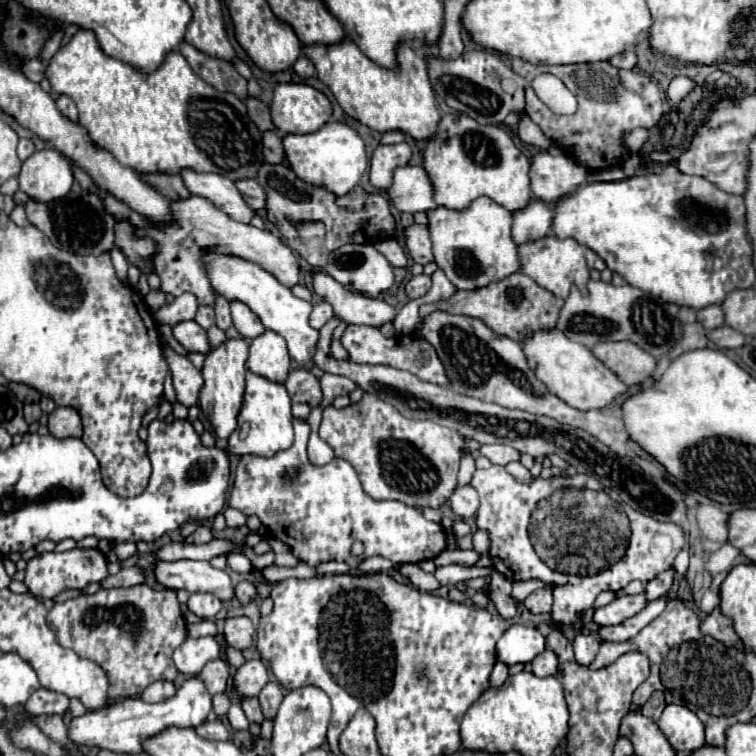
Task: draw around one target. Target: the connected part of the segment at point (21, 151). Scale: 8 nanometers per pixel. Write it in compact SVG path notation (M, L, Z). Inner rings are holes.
M21 138L21 140L19 140L19 146L17 146L17 156L19 156L19 160L27 160L33 152L35 152L33 142L31 142L29 138Z

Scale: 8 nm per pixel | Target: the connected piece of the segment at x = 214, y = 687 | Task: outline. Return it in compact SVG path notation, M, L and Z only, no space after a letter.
M213 660L205 666L205 670L201 670L199 678L203 680L203 684L207 686L209 694L215 696L215 694L223 694L227 690L227 676L229 676L229 670L227 670L227 664L223 660Z

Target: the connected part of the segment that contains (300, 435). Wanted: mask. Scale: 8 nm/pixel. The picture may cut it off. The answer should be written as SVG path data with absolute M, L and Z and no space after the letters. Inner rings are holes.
M295 418L293 428L295 444L291 448L281 450L271 458L253 454L241 456L229 496L231 508L245 516L259 516L261 524L309 566L337 560L357 568L359 562L371 556L383 556L395 564L417 564L435 558L445 550L447 538L441 524L425 520L417 510L403 502L377 502L369 498L361 488L357 472L345 460L331 460L325 466L309 464L309 424ZM353 540L361 540L365 544L365 552L359 558L351 556Z

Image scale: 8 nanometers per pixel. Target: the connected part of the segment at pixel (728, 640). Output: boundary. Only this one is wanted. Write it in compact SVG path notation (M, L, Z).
M715 608L715 610L703 620L701 632L703 632L703 634L709 634L711 638L717 638L717 640L723 642L725 646L735 646L737 640L739 640L739 636L737 636L735 630L733 630L731 620L725 618L719 608Z

